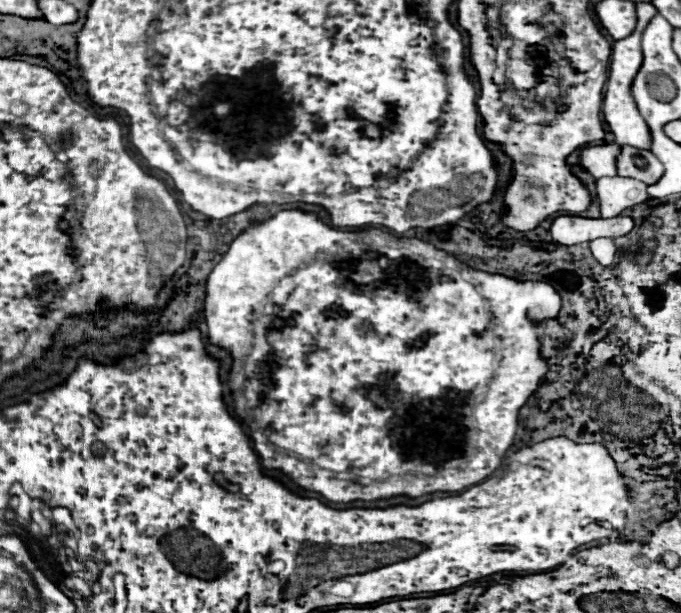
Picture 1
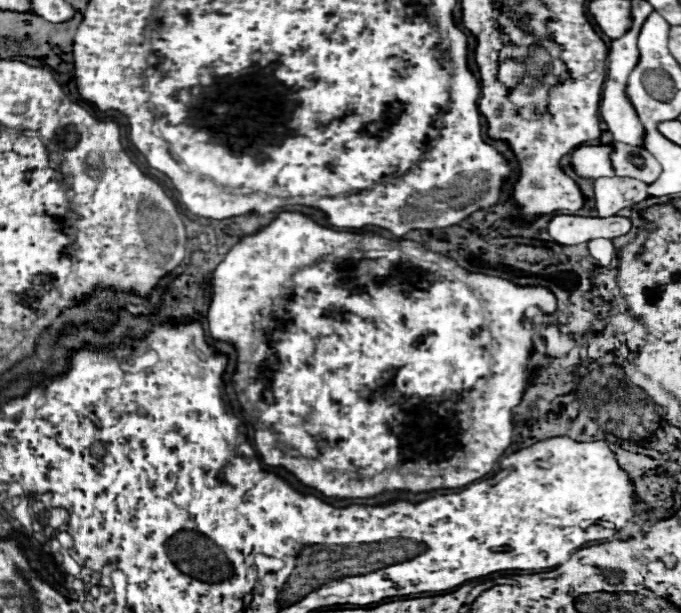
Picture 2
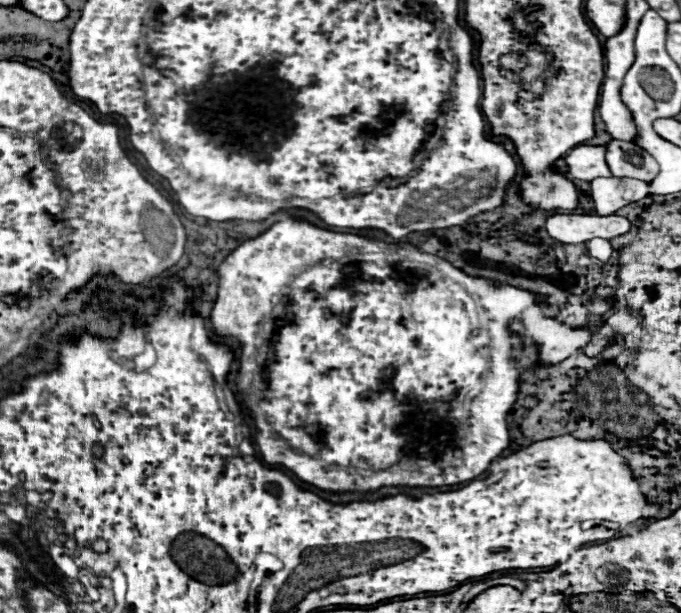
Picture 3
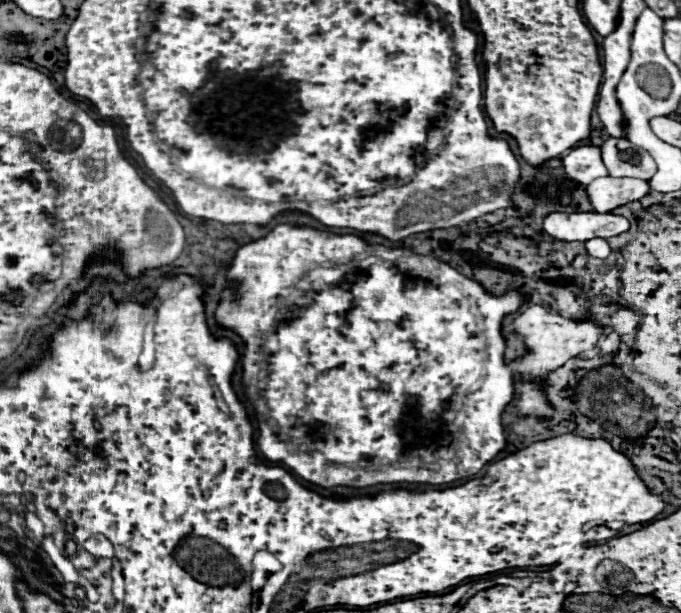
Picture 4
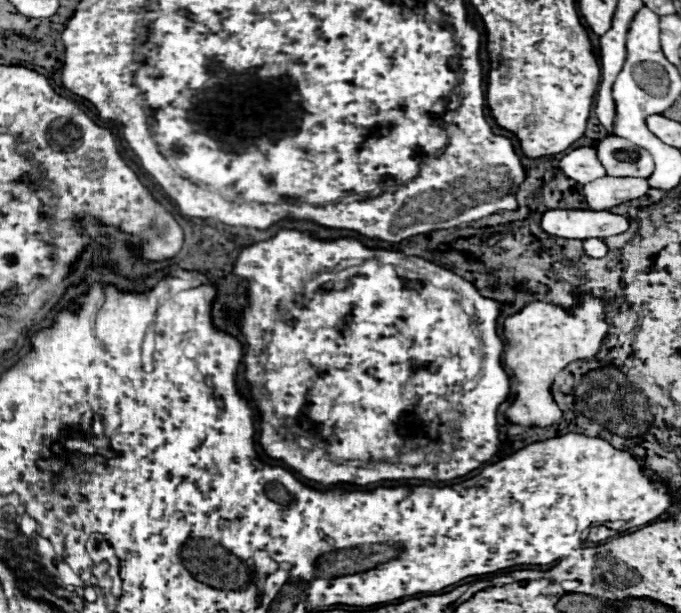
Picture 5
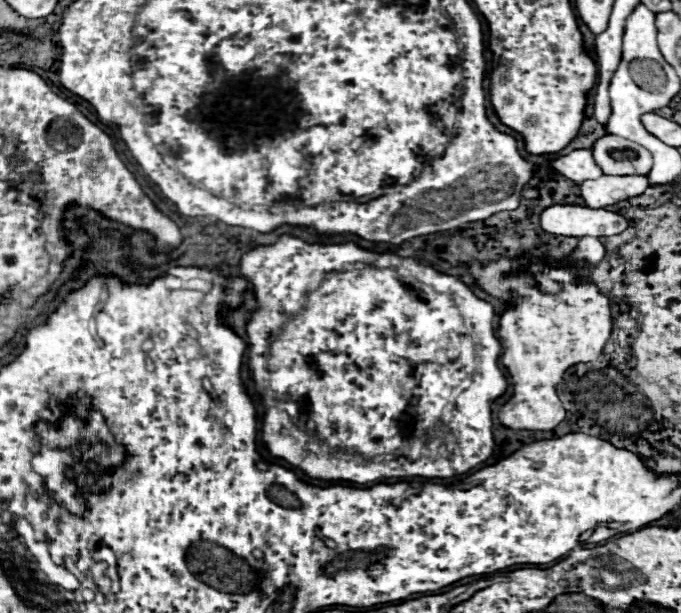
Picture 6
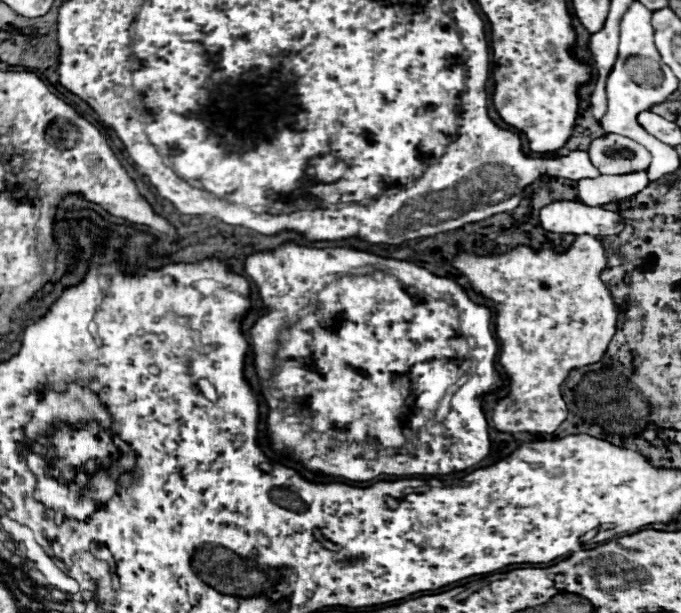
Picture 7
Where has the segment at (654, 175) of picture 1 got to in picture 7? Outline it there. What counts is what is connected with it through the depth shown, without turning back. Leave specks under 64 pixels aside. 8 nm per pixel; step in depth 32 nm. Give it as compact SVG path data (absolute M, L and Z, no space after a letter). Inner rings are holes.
M616 134L596 138L588 152L592 164L600 168L600 174L632 174L648 170L652 162L652 156L644 146Z

